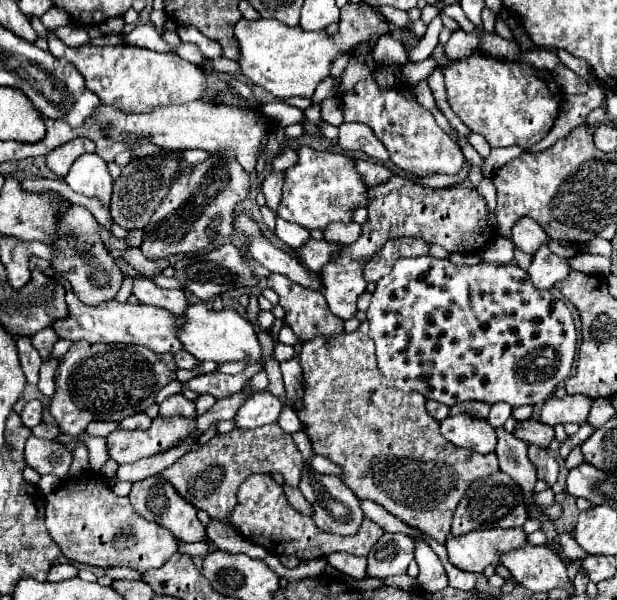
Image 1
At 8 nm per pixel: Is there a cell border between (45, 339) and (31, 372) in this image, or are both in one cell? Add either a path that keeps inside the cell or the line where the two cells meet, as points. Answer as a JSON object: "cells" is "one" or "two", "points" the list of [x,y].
{"cells":"two","points":[[31,338],[32,345],[38,350],[38,353],[42,356],[43,361]]}

